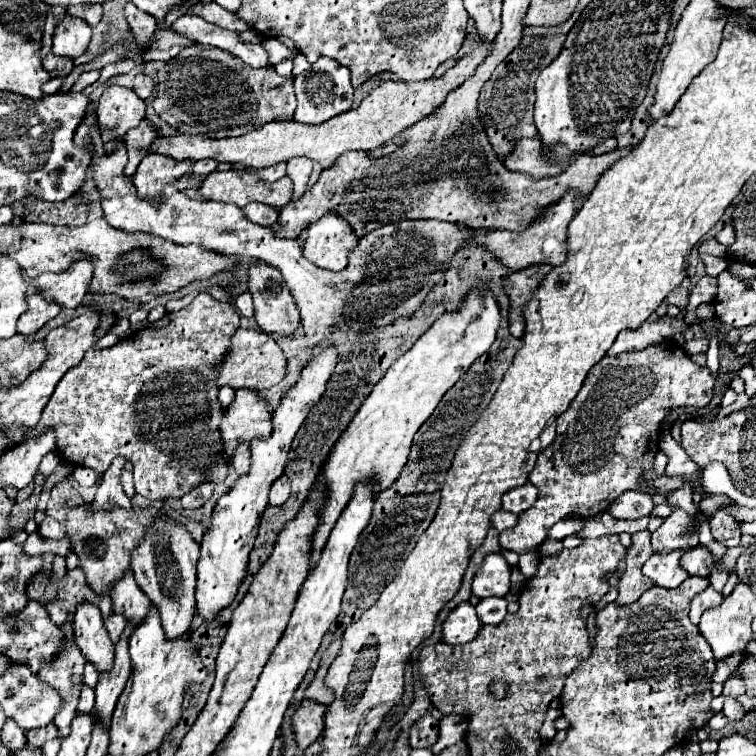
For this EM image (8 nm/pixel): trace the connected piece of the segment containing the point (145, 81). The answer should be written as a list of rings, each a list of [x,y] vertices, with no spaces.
[[[144,73],[136,75],[136,77],[132,79],[132,85],[134,85],[132,89],[136,91],[136,95],[142,97],[142,99],[148,99],[148,97],[154,95],[154,79],[148,77],[148,75],[144,75]]]

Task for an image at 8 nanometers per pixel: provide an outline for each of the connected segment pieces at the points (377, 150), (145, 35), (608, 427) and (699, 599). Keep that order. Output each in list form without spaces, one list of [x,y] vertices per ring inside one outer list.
[[[478,41],[478,47],[470,51],[466,57],[458,59],[452,69],[448,69],[442,77],[430,77],[426,81],[406,83],[406,81],[384,81],[362,99],[358,109],[350,109],[324,121],[322,125],[302,125],[298,121],[270,121],[260,129],[254,129],[240,137],[230,139],[210,139],[210,137],[190,137],[190,135],[176,135],[172,139],[156,139],[148,151],[170,155],[178,161],[190,159],[216,159],[216,161],[230,161],[230,163],[244,163],[248,167],[270,167],[280,161],[288,161],[292,157],[304,155],[316,163],[322,163],[324,169],[330,167],[342,153],[352,149],[368,151],[370,157],[380,157],[394,149],[392,139],[398,137],[404,129],[420,121],[422,117],[434,113],[438,105],[444,103],[446,95],[452,93],[458,85],[462,85],[468,77],[474,75],[474,69],[486,59],[494,41]]]
[[[126,3],[124,7],[124,13],[126,13],[126,19],[130,23],[130,29],[136,33],[136,39],[140,45],[148,45],[154,31],[156,31],[156,17],[150,15],[150,13],[144,13],[140,11],[134,3]]]
[[[672,341],[650,345],[636,353],[624,353],[618,357],[604,357],[598,361],[576,399],[570,407],[558,417],[556,439],[550,447],[538,453],[538,461],[528,477],[528,481],[538,489],[538,501],[526,509],[526,513],[518,515],[514,529],[506,529],[500,533],[500,545],[504,549],[536,549],[548,535],[548,529],[566,519],[586,519],[606,511],[618,495],[628,489],[636,489],[636,481],[644,479],[652,483],[662,495],[682,487],[680,479],[670,479],[666,475],[656,475],[653,472],[654,459],[659,452],[659,437],[661,424],[670,409],[678,407],[706,407],[714,395],[714,375],[708,367],[694,363],[686,351]]]
[[[708,585],[702,593],[698,593],[698,595],[692,599],[692,603],[690,603],[690,621],[692,621],[694,625],[698,625],[702,613],[704,613],[706,609],[714,607],[714,605],[720,605],[720,603],[722,603],[722,593],[716,593],[716,591]]]

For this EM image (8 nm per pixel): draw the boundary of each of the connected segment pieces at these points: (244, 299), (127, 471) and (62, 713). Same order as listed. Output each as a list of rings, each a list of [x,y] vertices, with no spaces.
[[[248,293],[238,295],[238,297],[236,297],[236,301],[234,301],[234,307],[236,307],[236,311],[238,311],[242,317],[252,317],[252,313],[254,313],[252,297],[250,297]]]
[[[128,461],[128,463],[124,465],[124,469],[122,469],[122,487],[124,487],[124,491],[126,491],[128,497],[134,495],[134,485],[132,485],[132,465],[130,465],[130,461]]]
[[[68,615],[68,621],[60,625],[60,631],[64,635],[62,653],[58,653],[58,657],[52,657],[50,661],[44,661],[38,673],[38,679],[58,689],[64,699],[62,709],[54,717],[54,725],[60,731],[58,737],[66,737],[70,733],[70,721],[76,715],[76,705],[78,705],[80,685],[82,685],[82,671],[86,663],[86,659],[82,657],[82,653],[78,653],[78,647],[74,645],[72,625],[74,625],[74,615]]]

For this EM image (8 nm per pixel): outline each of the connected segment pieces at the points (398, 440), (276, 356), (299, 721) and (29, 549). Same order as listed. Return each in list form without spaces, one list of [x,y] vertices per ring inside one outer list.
[[[474,283],[456,309],[444,313],[444,317],[438,317],[438,321],[434,321],[434,325],[430,325],[430,329],[414,343],[414,347],[396,359],[386,375],[374,385],[372,393],[366,397],[348,429],[336,441],[322,467],[330,495],[322,509],[320,525],[314,533],[312,567],[316,565],[336,519],[346,507],[346,501],[350,501],[354,485],[362,479],[374,477],[376,489],[382,491],[394,483],[408,461],[416,431],[432,415],[444,393],[468,371],[468,367],[480,355],[490,349],[498,327],[500,307],[494,299],[494,293],[484,283]]]
[[[236,329],[234,337],[230,339],[230,353],[224,357],[222,365],[214,367],[218,373],[218,387],[232,387],[232,389],[268,389],[276,385],[286,373],[286,359],[280,347],[268,333],[254,331],[254,329]]]
[[[304,699],[296,713],[292,715],[296,743],[300,749],[306,749],[310,743],[314,743],[320,733],[324,731],[324,717],[326,717],[326,705]]]
[[[36,531],[28,535],[28,539],[24,541],[24,551],[28,555],[42,555],[42,553],[56,553],[56,555],[66,555],[66,551],[70,551],[70,543],[68,537],[60,539],[60,541],[50,541],[40,537]]]

